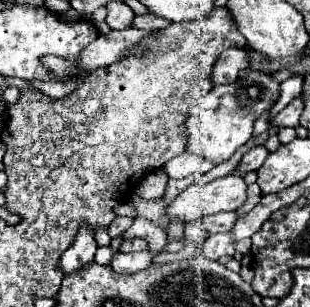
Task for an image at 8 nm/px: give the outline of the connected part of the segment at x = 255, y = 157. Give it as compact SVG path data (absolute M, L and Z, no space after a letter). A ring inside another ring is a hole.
M255 145L255 147L251 147L251 149L243 155L237 173L243 175L243 173L247 173L247 171L257 171L257 169L263 165L263 161L267 159L267 155L269 155L269 151L267 151L265 145ZM243 165L245 165L245 169L243 169Z

